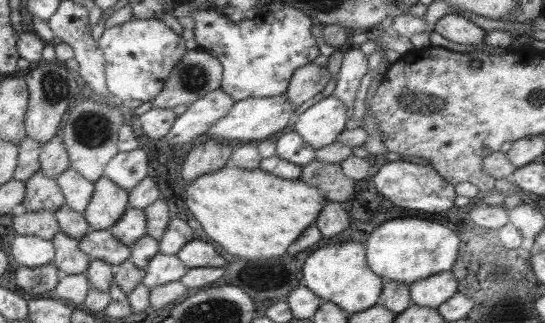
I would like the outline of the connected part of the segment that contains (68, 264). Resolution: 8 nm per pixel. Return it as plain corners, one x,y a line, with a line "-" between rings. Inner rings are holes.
59,231
53,235
51,242
54,248
52,263
60,273
81,274
86,270
90,258
79,250
77,239

